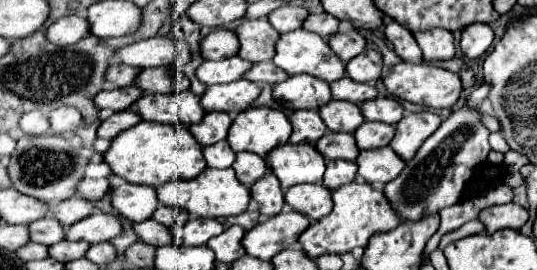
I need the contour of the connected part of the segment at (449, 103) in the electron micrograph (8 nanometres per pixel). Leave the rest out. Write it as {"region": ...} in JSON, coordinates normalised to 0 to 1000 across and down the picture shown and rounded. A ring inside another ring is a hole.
{"region":[[[743,230],[739,244],[732,244],[728,274],[721,274],[713,289],[721,333],[747,370],[762,370],[773,385],[788,385],[799,400],[844,400],[851,385],[851,370],[858,363],[862,341],[862,304],[855,289],[855,274],[806,244],[806,237],[769,237],[769,230]]]}

